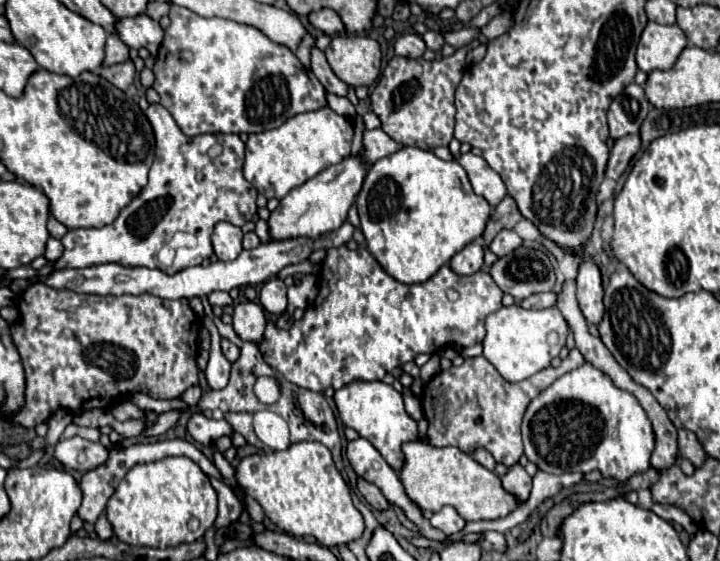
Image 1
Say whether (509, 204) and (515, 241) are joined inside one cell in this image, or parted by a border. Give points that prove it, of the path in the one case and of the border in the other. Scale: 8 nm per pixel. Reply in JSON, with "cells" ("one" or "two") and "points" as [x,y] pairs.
{"cells":"two","points":[[488,249],[495,236],[501,230],[513,229]]}

